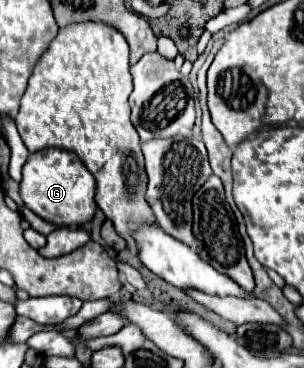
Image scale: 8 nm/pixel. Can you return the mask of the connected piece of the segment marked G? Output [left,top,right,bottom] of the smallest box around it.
[19,149,97,225]

